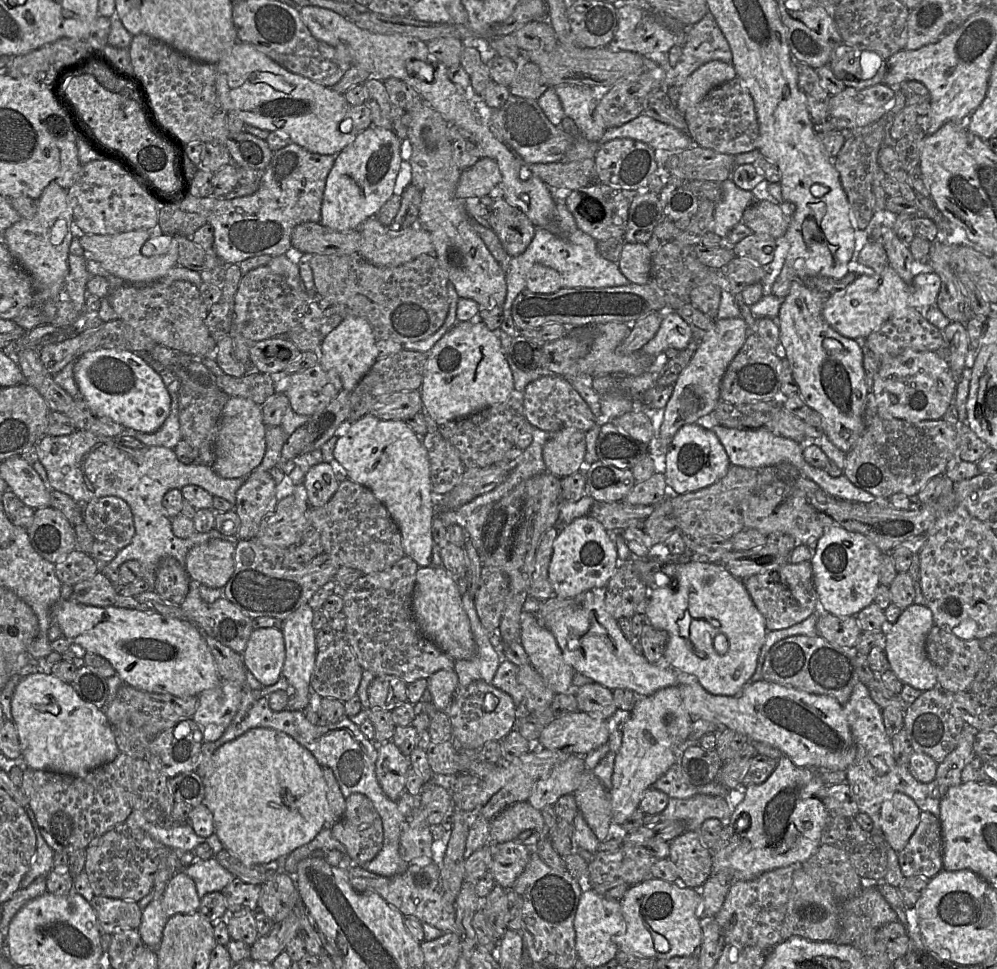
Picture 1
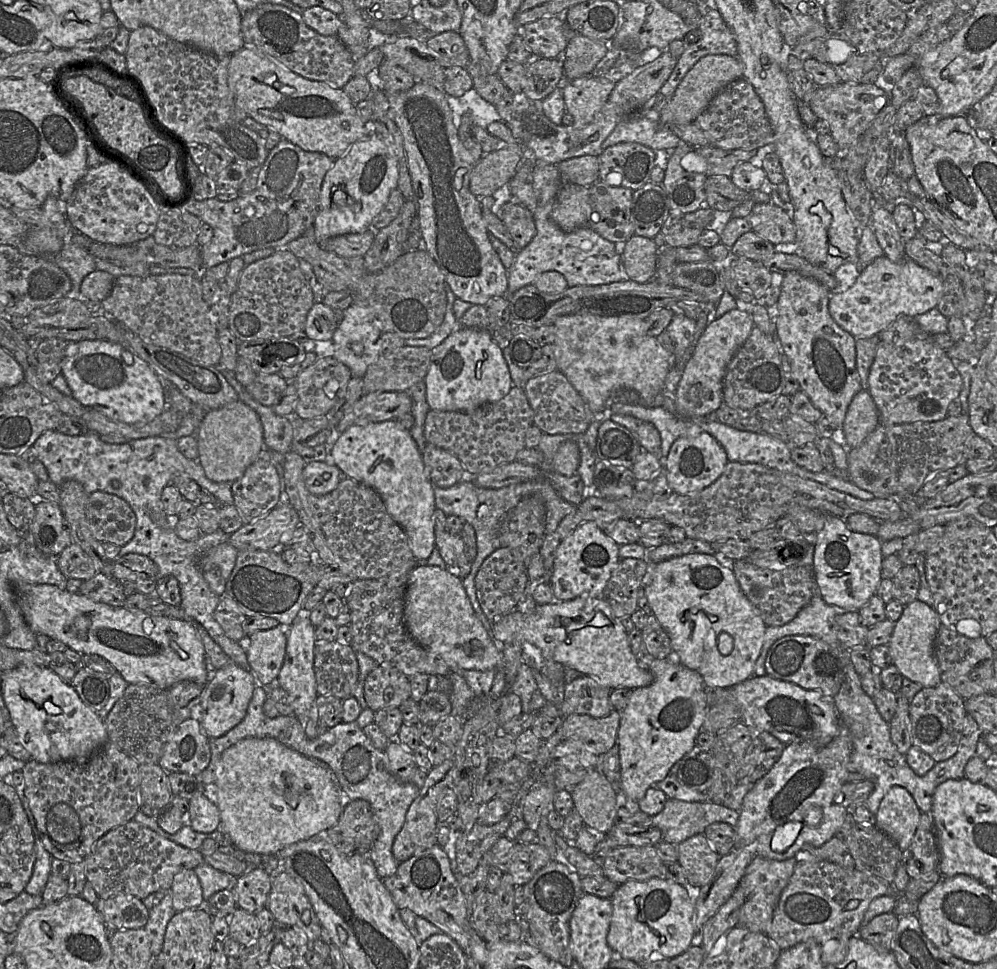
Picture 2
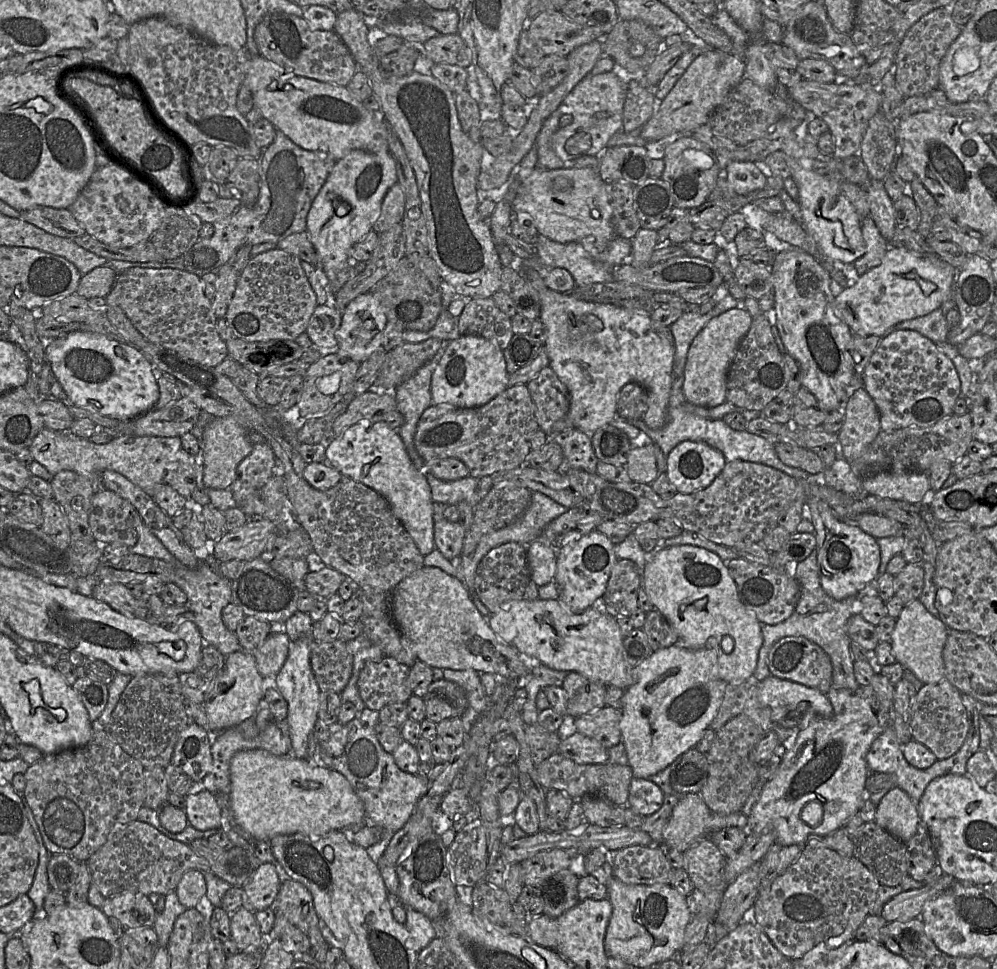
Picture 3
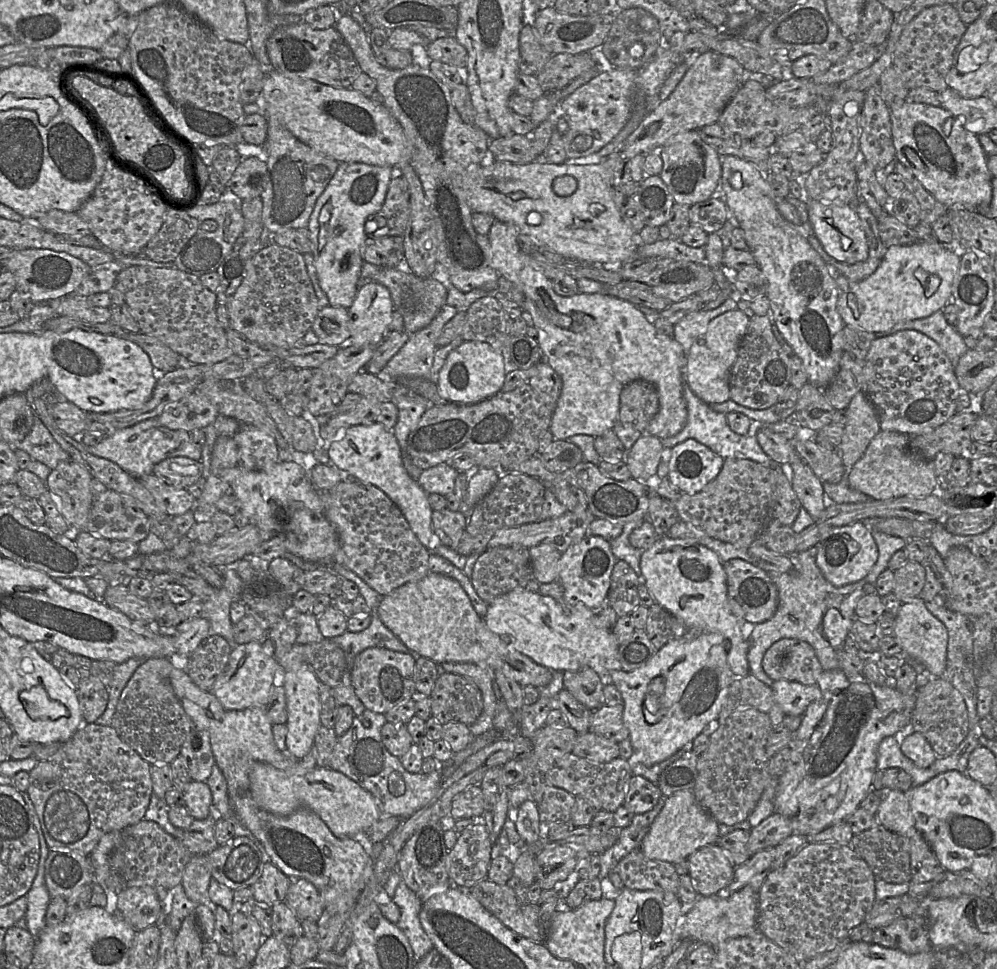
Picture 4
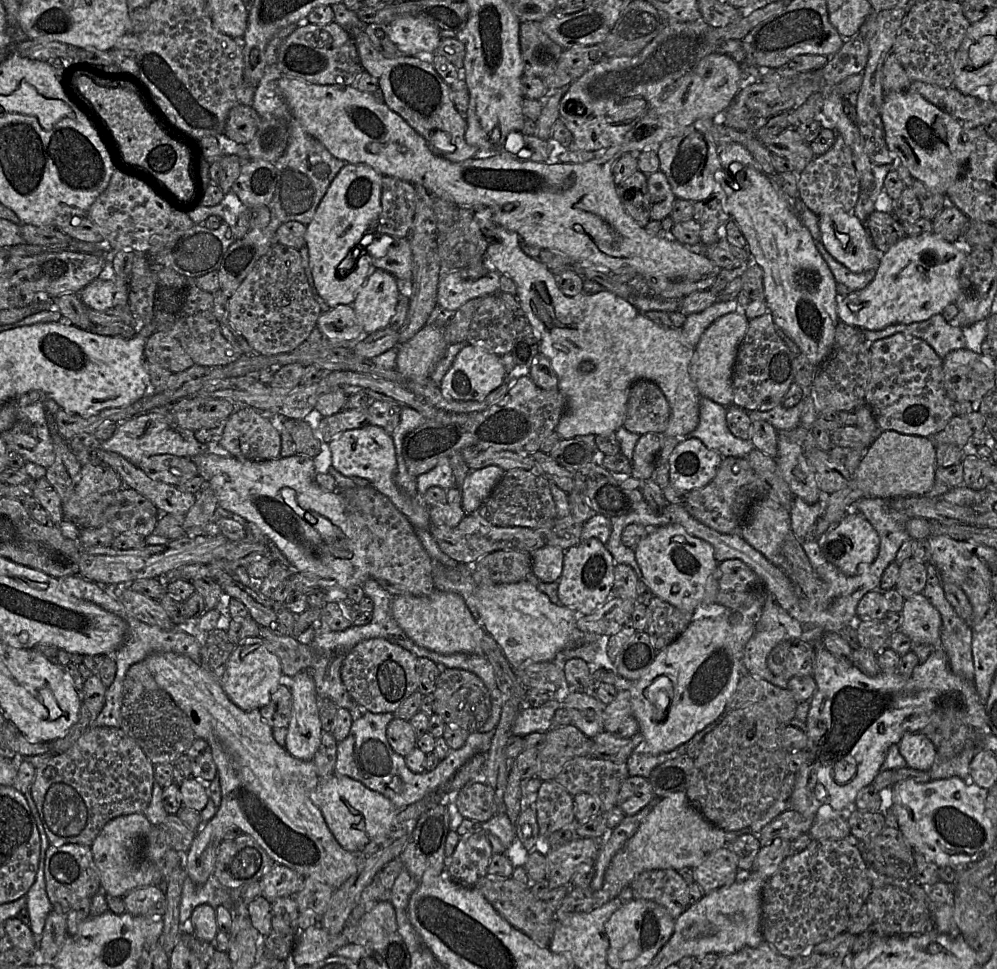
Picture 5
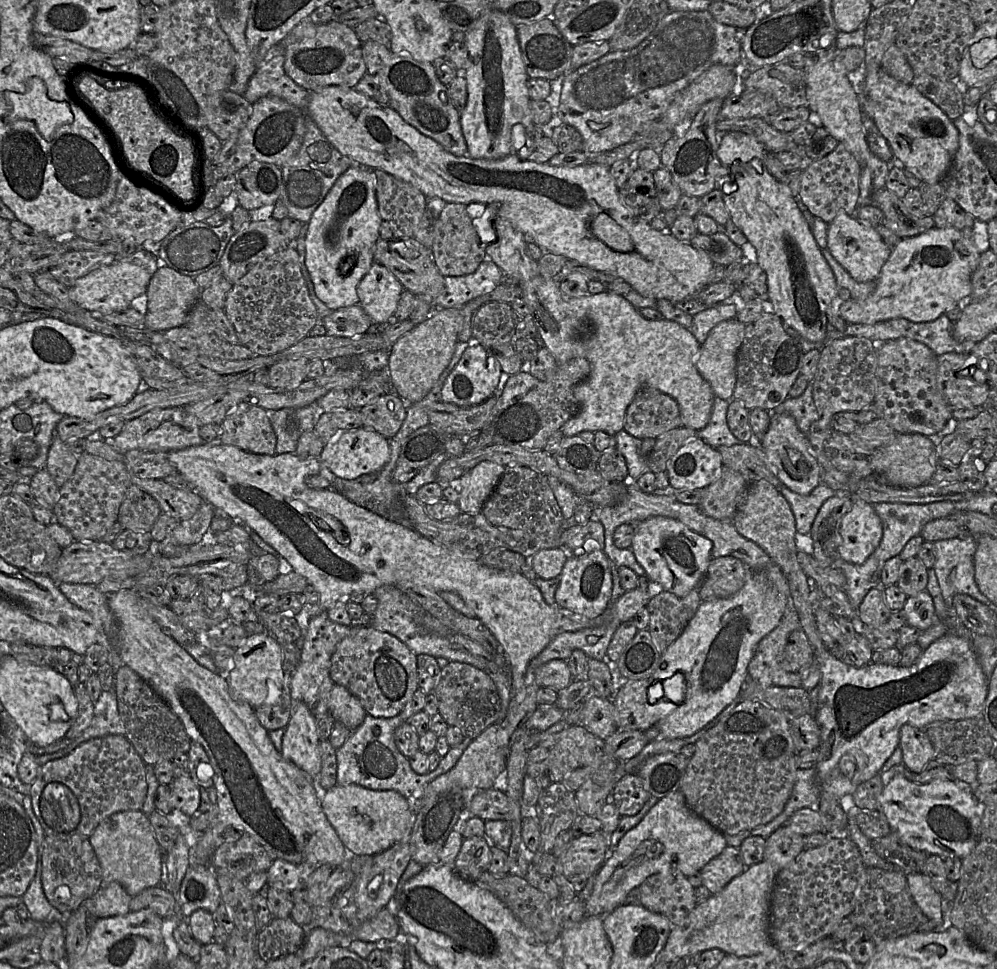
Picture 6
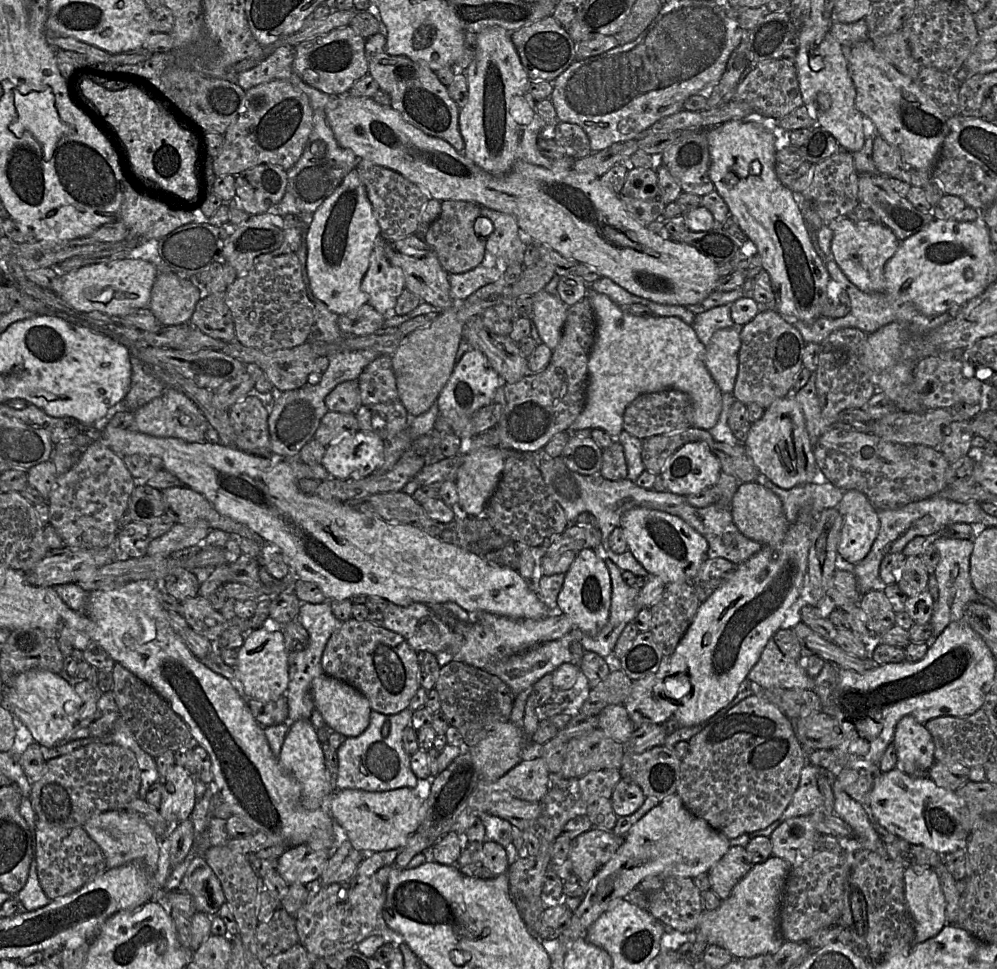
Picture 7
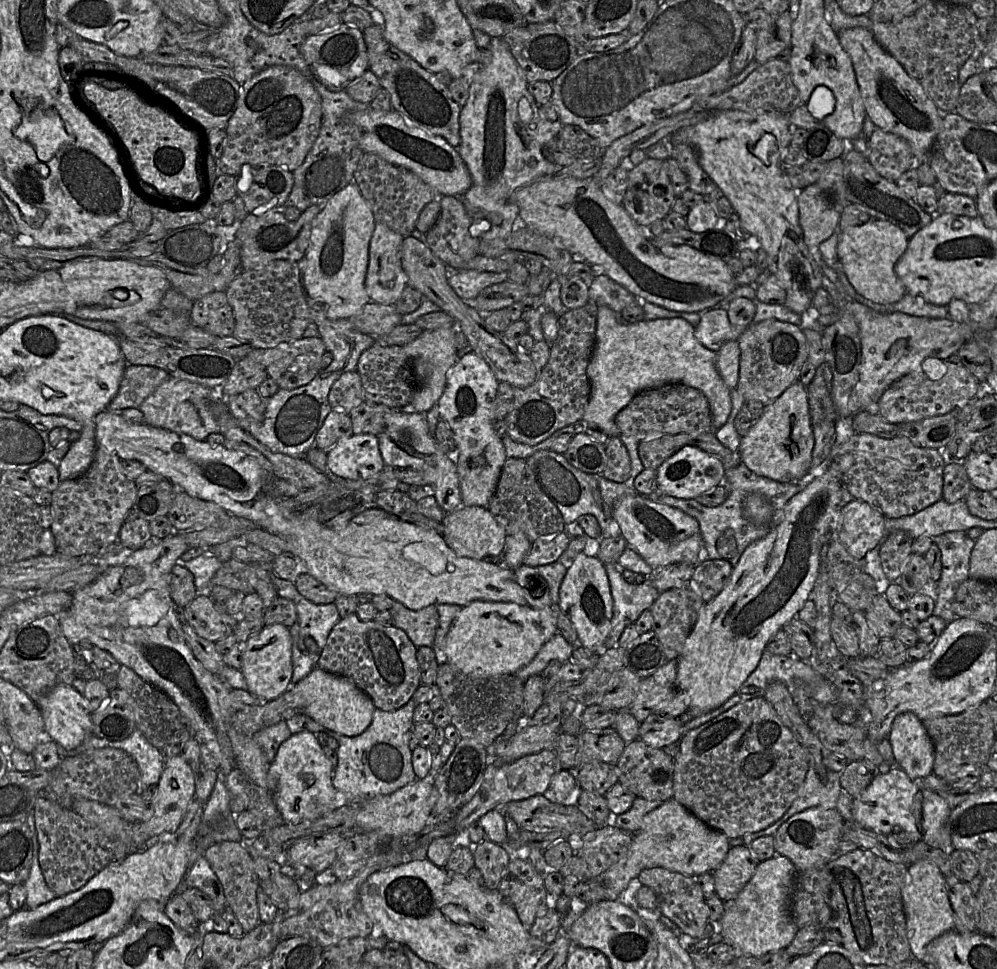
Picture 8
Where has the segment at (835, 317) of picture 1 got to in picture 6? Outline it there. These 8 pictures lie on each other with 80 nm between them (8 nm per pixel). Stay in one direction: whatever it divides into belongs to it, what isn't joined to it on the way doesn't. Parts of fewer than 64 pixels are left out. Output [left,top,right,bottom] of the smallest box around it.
[839,226,980,324]

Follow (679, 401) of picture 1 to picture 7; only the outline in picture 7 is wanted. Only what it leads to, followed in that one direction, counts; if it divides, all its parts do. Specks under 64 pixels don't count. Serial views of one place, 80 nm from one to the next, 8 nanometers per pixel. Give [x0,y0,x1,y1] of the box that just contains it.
[705,328,740,393]

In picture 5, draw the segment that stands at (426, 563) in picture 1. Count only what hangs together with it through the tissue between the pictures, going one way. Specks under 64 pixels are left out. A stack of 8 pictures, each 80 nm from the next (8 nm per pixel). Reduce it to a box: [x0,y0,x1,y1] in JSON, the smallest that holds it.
[328,424,431,528]

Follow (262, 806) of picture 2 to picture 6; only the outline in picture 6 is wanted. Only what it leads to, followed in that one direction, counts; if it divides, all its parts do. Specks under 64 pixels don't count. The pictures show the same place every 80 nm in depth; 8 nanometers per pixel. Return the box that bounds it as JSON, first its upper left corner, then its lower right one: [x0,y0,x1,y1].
[320,784,416,856]

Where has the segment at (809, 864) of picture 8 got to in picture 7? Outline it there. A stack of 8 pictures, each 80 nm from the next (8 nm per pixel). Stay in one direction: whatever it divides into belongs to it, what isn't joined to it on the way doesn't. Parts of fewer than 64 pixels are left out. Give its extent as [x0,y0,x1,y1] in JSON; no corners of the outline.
[770,816,818,866]

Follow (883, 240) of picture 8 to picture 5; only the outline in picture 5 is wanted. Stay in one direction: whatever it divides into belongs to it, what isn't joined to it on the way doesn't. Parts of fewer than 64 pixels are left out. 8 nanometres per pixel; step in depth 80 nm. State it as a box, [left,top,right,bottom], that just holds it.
[819,210,883,272]

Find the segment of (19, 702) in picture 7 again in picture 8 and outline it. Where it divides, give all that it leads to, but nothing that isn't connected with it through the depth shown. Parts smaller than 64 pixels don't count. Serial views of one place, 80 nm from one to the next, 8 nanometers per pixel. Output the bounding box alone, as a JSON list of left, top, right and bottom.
[37,684,92,751]

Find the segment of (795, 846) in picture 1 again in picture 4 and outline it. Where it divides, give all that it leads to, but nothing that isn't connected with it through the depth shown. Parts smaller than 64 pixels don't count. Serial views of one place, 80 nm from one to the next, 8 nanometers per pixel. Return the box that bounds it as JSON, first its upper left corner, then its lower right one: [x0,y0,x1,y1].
[774,668,916,837]

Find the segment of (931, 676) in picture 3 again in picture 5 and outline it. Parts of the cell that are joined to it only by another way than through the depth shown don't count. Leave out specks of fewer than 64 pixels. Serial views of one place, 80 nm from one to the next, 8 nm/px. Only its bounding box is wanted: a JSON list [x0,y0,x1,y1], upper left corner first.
[899,593,941,645]

